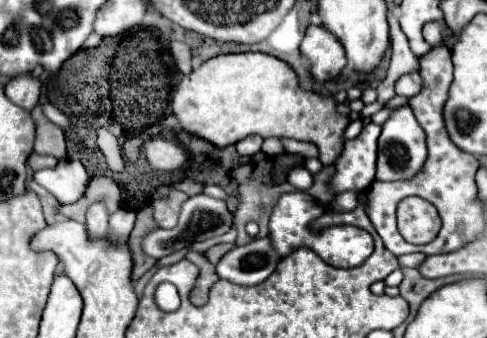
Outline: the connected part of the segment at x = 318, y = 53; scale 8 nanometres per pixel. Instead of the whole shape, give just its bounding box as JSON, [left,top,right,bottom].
[300,25,346,81]

